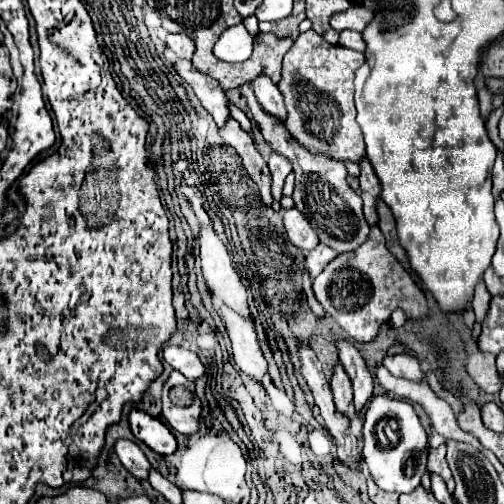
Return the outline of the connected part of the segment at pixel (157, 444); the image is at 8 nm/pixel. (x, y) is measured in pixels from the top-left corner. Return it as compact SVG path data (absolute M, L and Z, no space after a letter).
M130 410L128 422L130 422L132 434L138 440L142 440L146 446L150 446L154 452L172 454L176 450L174 434L158 418L152 418L142 410Z

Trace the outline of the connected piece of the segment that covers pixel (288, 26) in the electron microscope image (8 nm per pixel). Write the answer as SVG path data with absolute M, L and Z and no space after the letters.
M303 11L298 16L288 16L288 18L278 20L278 22L262 22L260 24L260 32L274 34L274 36L280 36L280 38L296 40L298 38L298 24L304 19L306 19L306 14Z

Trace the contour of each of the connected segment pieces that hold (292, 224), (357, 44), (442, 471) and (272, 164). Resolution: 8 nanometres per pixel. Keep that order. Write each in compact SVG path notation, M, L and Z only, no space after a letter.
M296 208L284 210L282 212L284 218L284 226L286 226L286 234L290 238L290 242L302 250L312 250L320 240L316 236L316 232L312 230L310 222L304 218L304 214L300 214Z
M352 30L340 32L340 42L338 44L344 46L344 48L350 48L350 50L360 50L360 52L366 50L366 42L364 42L362 34L360 32L352 32Z
M440 444L428 452L428 468L446 480L450 492L454 490L454 478L452 478L448 464L446 464L446 444Z
M272 152L268 158L268 168L272 172L272 208L276 208L276 202L280 202L282 198L282 186L284 186L284 178L290 174L292 164L288 162L288 158Z

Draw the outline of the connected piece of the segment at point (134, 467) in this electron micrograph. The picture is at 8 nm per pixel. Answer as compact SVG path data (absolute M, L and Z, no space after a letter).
M120 438L120 440L116 440L116 444L114 444L114 452L118 454L122 466L124 466L132 476L146 480L148 470L150 470L150 464L148 464L144 452L142 452L134 442Z

